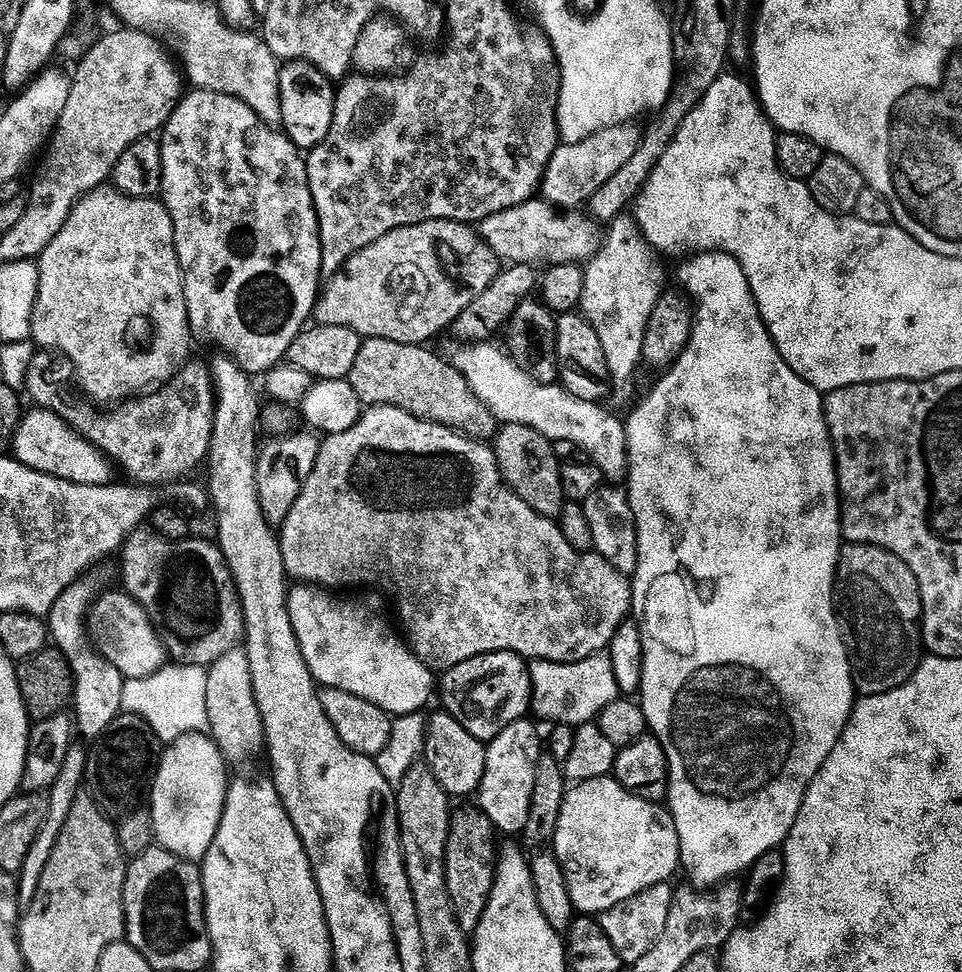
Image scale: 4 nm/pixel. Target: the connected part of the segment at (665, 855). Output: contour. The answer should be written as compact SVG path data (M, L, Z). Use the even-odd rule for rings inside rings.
M611 775L594 778L590 781L582 781L575 786L569 787L567 791L565 791L561 813L558 817L557 832L554 839L554 851L564 871L566 886L570 890L572 905L575 906L577 913L580 914L599 914L605 912L613 908L618 902L626 902L630 898L634 898L654 886L669 883L669 881L673 879L671 876L675 874L676 868L678 872L678 869L681 867L680 839L678 838L676 823L672 820L672 813L668 811L663 803L644 800L640 796L635 796L633 792L626 791Z

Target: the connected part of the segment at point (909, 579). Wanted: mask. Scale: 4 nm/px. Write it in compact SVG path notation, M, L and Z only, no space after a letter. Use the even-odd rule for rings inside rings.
M845 543L836 567L834 607L857 693L861 697L877 696L901 688L922 659L920 622L924 607L918 578L910 566L885 548Z

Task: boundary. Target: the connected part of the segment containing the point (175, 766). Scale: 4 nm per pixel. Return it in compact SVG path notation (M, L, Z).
M193 732L169 743L150 793L150 827L159 847L189 862L203 861L213 844L228 796L227 761L207 733Z

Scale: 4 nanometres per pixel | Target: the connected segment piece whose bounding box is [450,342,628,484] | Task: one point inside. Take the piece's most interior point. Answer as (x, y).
(514, 396)

